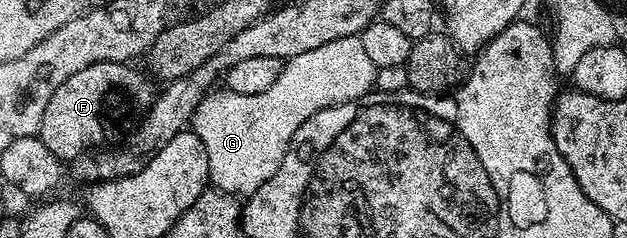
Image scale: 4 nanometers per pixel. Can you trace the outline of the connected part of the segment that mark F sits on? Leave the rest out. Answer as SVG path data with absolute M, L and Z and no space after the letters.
M96 62L83 68L83 72L75 72L75 76L68 78L53 93L43 112L39 137L58 160L76 158L88 151L92 142L103 141L105 134L109 138L115 137L117 122L123 121L128 114L140 115L148 111L155 97L154 83L132 68L124 62Z

